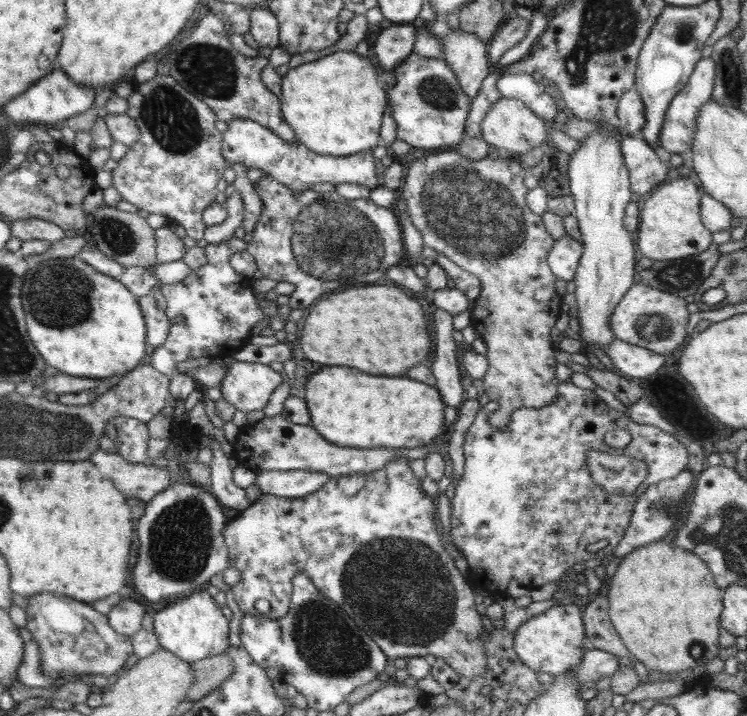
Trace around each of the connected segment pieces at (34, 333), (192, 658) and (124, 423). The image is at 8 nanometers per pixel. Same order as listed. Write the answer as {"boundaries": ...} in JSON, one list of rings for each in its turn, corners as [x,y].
{"boundaries":[[[[78,257],[40,261],[24,275],[21,306],[26,312],[30,343],[40,352],[48,366],[70,376],[91,379],[126,374],[143,363],[146,356],[146,324],[137,297],[118,280],[98,272]]],[[[198,591],[190,594],[188,598],[172,604],[153,616],[153,633],[161,648],[178,656],[184,662],[193,663],[210,656],[226,652],[229,647],[228,619],[222,614],[215,600],[207,591]]],[[[118,416],[106,424],[100,448],[110,454],[119,454],[128,462],[143,465],[148,460],[148,440],[146,423]]]]}

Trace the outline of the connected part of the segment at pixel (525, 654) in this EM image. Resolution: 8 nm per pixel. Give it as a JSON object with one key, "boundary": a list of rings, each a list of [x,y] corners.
{"boundary":[[[576,604],[554,605],[542,614],[524,620],[513,631],[515,633],[513,647],[522,663],[536,672],[553,676],[580,664],[585,649],[589,647],[582,618],[582,606]]]}

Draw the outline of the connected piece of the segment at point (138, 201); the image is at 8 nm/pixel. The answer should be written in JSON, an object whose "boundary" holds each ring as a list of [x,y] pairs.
{"boundary":[[[167,72],[157,74],[152,80],[134,84],[134,93],[127,99],[127,115],[138,126],[138,142],[128,147],[124,158],[112,170],[113,187],[138,209],[149,214],[162,214],[169,224],[183,226],[186,234],[196,241],[202,240],[205,231],[203,212],[215,201],[217,191],[223,185],[224,170],[228,168],[221,153],[222,132],[214,125],[214,111],[193,93],[178,84]]]}

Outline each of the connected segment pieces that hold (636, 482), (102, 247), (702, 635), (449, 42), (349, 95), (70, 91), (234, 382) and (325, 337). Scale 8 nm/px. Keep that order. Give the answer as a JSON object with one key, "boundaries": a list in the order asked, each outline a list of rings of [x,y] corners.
{"boundaries":[[[[588,449],[586,460],[594,482],[616,496],[632,494],[648,476],[648,465],[628,455]]],[[[104,205],[92,212],[86,229],[92,236],[96,248],[117,263],[127,267],[149,268],[157,262],[155,230],[138,213]]],[[[660,540],[621,559],[608,590],[609,618],[636,660],[649,670],[677,675],[719,656],[723,591],[694,552]]],[[[452,29],[440,41],[445,52],[443,60],[454,71],[462,91],[472,100],[492,69],[488,44],[476,33],[462,29]]],[[[336,51],[290,68],[281,77],[280,110],[296,139],[321,155],[348,156],[383,144],[380,129],[388,97],[378,84],[378,72],[369,56]]],[[[54,70],[42,80],[38,80],[34,86],[30,86],[22,96],[14,98],[6,104],[4,112],[14,124],[34,124],[51,126],[58,120],[66,121],[71,116],[90,110],[95,105],[96,92],[92,88],[76,84],[66,72]]],[[[237,361],[228,365],[228,372],[219,389],[222,399],[247,414],[264,409],[270,395],[284,381],[285,376],[268,365]]],[[[390,286],[350,288],[318,302],[304,322],[299,344],[312,362],[350,366],[376,376],[406,374],[418,360],[424,362],[432,346],[420,304]]]]}

